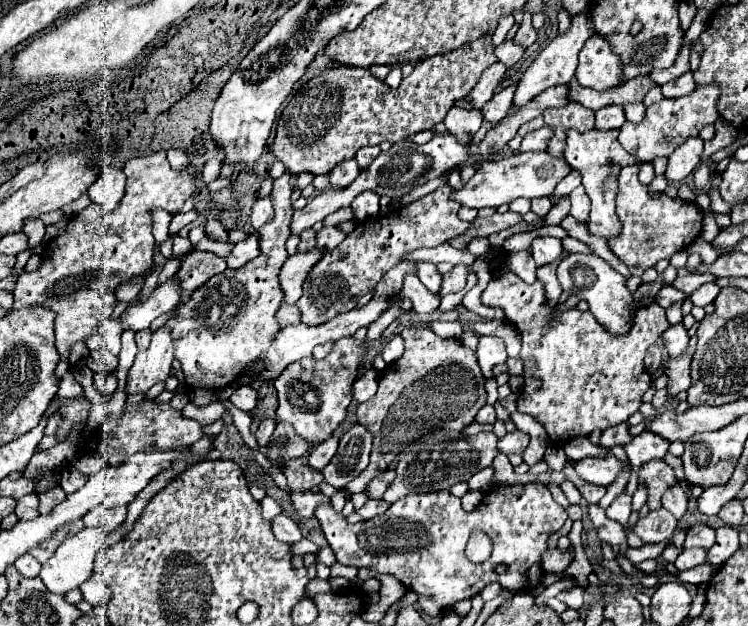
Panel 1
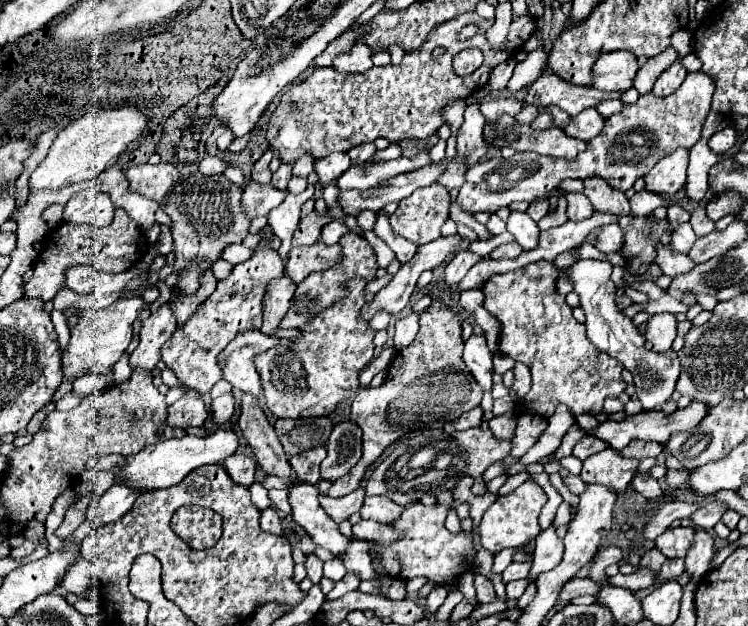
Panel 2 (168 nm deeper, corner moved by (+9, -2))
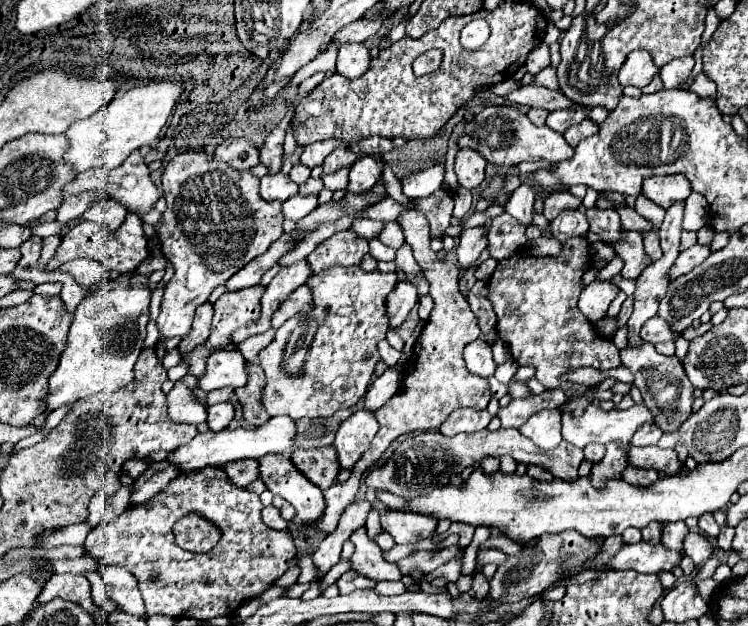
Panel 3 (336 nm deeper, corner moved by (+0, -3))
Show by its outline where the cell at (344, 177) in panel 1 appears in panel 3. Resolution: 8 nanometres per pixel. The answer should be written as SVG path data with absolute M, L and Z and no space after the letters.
M338 147L338 149L334 149L334 151L324 159L322 169L324 169L324 173L332 173L332 171L342 169L342 167L352 167L356 159L358 159L358 155L356 155L352 149L348 149L348 147Z

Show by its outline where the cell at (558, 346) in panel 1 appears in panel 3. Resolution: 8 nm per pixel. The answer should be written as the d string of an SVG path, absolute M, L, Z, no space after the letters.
M572 237L562 243L562 253L556 257L534 257L518 251L510 259L498 261L488 281L488 299L498 317L498 337L510 345L510 353L520 365L536 367L536 379L542 385L562 387L568 397L586 391L586 387L562 381L560 377L564 373L580 367L620 367L620 355L614 343L604 339L576 305L584 289L582 275L588 265L590 243L584 237Z

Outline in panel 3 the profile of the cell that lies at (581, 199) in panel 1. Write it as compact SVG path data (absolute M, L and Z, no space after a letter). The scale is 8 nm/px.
M592 207L586 211L586 217L590 221L590 231L596 233L606 245L614 245L624 239L624 229L614 209Z

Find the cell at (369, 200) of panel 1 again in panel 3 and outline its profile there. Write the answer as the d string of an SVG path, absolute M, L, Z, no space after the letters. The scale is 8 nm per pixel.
M386 223L386 227L380 233L380 241L384 245L392 247L394 251L400 249L404 245L404 235L402 235L402 229L398 227L398 223Z

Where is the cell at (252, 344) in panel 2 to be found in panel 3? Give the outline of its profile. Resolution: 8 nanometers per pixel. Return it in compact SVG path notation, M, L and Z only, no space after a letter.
M216 351L206 361L206 371L198 377L198 389L242 387L246 383L246 359L240 351Z

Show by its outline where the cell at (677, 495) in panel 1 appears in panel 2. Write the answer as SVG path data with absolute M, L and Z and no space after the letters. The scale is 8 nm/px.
M645 472L633 478L633 488L635 488L641 496L645 496L647 500L653 500L653 498L661 498L661 496L663 496L663 490L661 490L659 482L657 482L655 478L647 476Z

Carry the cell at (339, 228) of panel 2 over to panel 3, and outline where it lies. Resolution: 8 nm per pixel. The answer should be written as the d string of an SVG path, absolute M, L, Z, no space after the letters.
M358 219L354 221L352 225L352 231L358 233L360 237L366 237L366 239L374 239L378 237L378 231L382 229L382 221L372 221L372 219Z

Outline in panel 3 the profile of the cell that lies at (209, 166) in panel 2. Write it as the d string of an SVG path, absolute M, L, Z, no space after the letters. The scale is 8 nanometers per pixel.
M226 139L216 147L216 157L236 169L252 169L260 163L260 151L246 139Z

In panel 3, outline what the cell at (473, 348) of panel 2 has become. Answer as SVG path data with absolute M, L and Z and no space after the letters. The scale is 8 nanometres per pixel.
M476 339L472 343L468 343L464 347L464 353L462 353L464 361L466 361L466 367L470 373L474 375L480 375L480 377L492 377L494 371L496 371L496 363L492 359L492 349L486 341L482 339Z

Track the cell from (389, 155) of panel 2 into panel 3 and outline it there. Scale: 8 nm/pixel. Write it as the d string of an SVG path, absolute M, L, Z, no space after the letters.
M366 155L352 165L348 191L350 193L364 193L380 179L380 175L382 175L382 161L372 155Z

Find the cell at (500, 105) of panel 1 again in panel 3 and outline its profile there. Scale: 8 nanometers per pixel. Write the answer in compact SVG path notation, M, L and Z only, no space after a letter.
M460 149L454 161L454 173L458 177L460 187L474 189L484 181L484 169L486 169L486 159L472 151L472 149Z

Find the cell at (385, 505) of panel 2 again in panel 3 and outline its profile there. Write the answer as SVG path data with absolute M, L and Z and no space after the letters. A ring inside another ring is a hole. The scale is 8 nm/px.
M374 501L374 507L380 513L382 529L388 531L396 543L416 543L416 541L422 541L436 533L434 525L438 527L438 519L414 515L414 513L392 511L390 507L386 507L380 501ZM430 521L436 521L436 523L430 525Z

